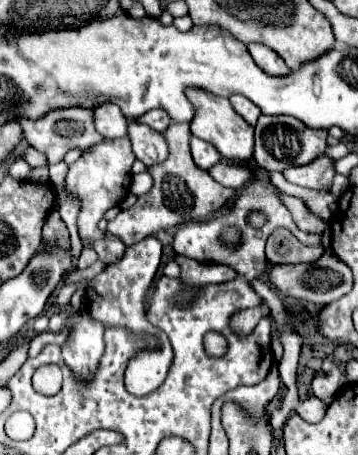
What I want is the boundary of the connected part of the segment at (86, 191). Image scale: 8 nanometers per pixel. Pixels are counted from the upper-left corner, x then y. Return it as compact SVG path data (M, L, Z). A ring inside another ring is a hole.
M127 137L121 139L103 139L101 143L87 149L75 163L69 165L65 177L65 189L79 199L79 215L77 215L77 229L82 240L96 241L104 237L104 233L97 229L99 219L105 215L107 209L119 205L129 193L129 173L135 161L135 153L131 151L131 143Z

